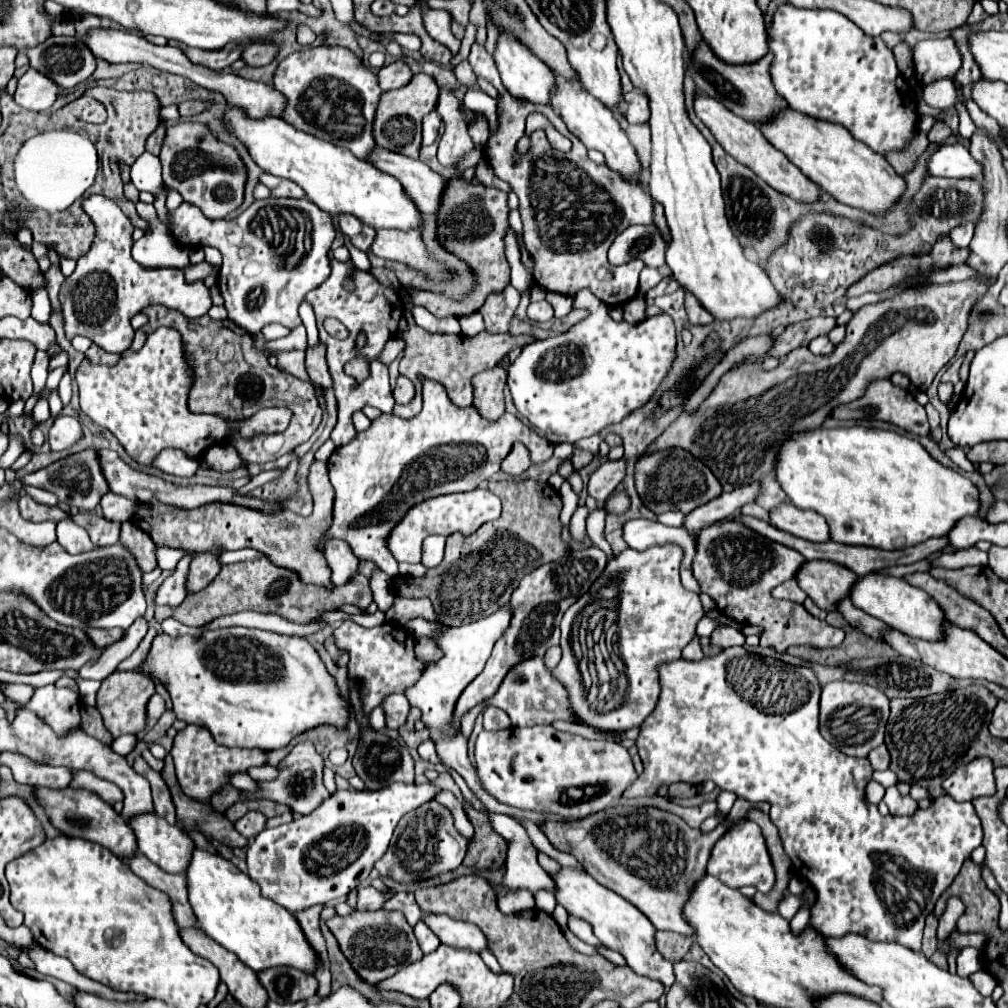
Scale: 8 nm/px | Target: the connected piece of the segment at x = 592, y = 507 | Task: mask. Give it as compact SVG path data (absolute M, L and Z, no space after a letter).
M591 496L587 497L586 506L589 510L586 520L587 534L595 546L603 550L608 558L612 558L614 556L613 551L604 536L606 512L599 507L597 501Z

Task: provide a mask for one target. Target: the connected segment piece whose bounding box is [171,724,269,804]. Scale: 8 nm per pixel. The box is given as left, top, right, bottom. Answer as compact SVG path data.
M187 726L185 730L177 732L171 748L171 756L175 760L177 778L181 784L181 790L197 800L197 802L211 802L211 796L221 792L225 784L229 784L229 776L235 772L247 772L253 766L265 766L269 756L265 750L245 750L245 748L225 748L213 742L209 732L203 726Z

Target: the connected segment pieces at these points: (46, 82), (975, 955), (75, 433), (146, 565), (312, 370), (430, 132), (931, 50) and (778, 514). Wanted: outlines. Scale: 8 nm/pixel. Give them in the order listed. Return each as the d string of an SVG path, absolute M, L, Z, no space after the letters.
M29 68L21 78L15 92L15 102L27 110L43 112L53 106L59 96L59 86L41 72Z
M963 948L957 956L957 974L969 976L981 970L981 950L977 948Z
M59 416L55 418L53 426L49 428L49 444L51 450L65 450L73 442L77 442L81 436L81 424L77 418L71 416Z
M125 522L119 542L123 546L131 548L131 552L139 560L139 566L141 566L143 572L151 572L151 570L157 568L157 556L155 556L157 546L151 542L149 534L145 534L141 528L133 526L131 522Z
M317 342L315 346L311 346L305 352L305 366L307 366L309 378L317 386L321 386L321 388L331 386L331 376L329 376L329 368L327 368L327 360L325 360L325 344L323 342Z
M435 110L423 118L423 146L435 142L439 134L439 126L441 126L441 116Z
M951 38L923 40L913 48L913 64L917 80L929 86L943 78L953 80L961 66L961 54Z
M781 502L769 510L769 520L775 528L789 532L797 538L811 540L811 542L827 542L829 530L823 516L817 512L801 510L791 502Z

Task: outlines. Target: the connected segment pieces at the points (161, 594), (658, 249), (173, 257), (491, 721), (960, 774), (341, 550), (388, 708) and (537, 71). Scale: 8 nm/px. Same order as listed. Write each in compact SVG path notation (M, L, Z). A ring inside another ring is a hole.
M187 554L179 560L175 572L161 584L161 588L157 590L157 606L161 604L169 604L169 606L179 606L185 596L187 596L187 590L185 590L185 582L187 582L187 574L189 574L189 564L191 564L193 556Z
M633 224L615 238L609 250L609 262L625 264L633 258L639 258L647 266L659 268L665 264L665 248L667 242L655 224Z
M135 204L137 214L149 222L147 238L141 238L133 246L133 258L141 266L163 266L163 268L185 268L189 266L189 250L177 246L175 238L167 230L167 226L157 218L153 204Z
M489 706L485 712L483 712L483 728L485 730L499 730L499 728L509 728L511 722L509 722L509 716L495 708L495 706Z
M981 756L973 762L957 768L945 782L943 788L957 802L969 802L979 796L995 794L993 764L989 758Z
M331 538L325 542L325 552L323 552L327 566L331 568L331 578L335 586L341 586L351 580L353 574L357 574L357 564L359 558L353 554L349 544L339 538Z
M389 694L389 698L383 698L381 706L383 706L383 712L385 712L387 728L397 730L399 726L405 724L407 712L409 712L409 702L403 694Z
M499 32L497 44L495 44L495 52L493 52L493 60L497 64L497 70L501 74L501 80L503 80L505 88L513 96L525 98L525 100L529 100L533 104L539 104L539 102L541 104L549 104L549 96L551 96L553 80L555 80L553 72L523 42L517 42L517 38L513 38L513 34Z

